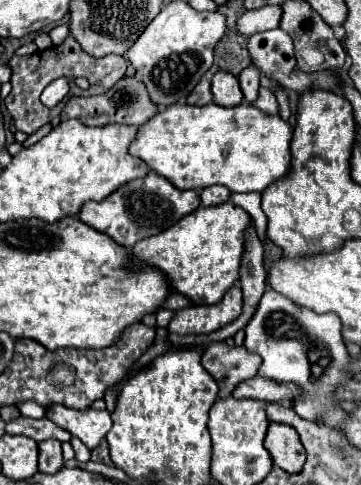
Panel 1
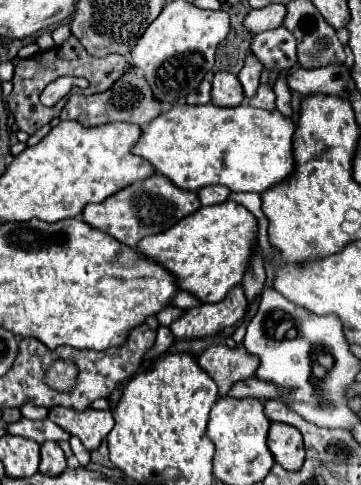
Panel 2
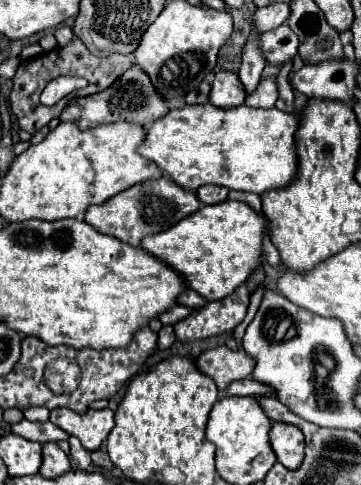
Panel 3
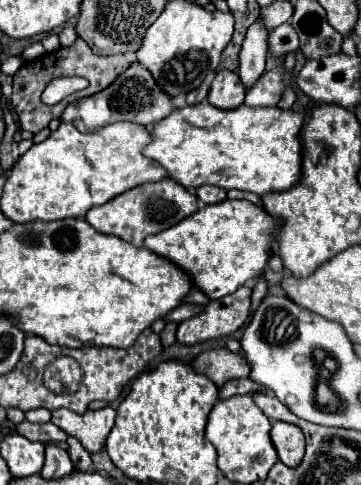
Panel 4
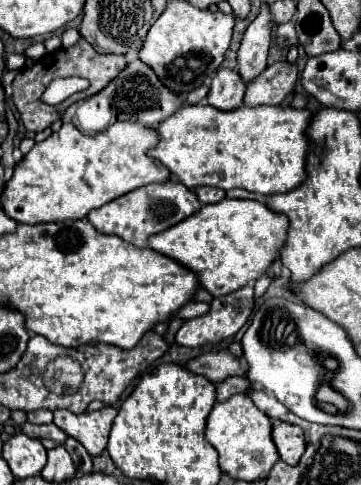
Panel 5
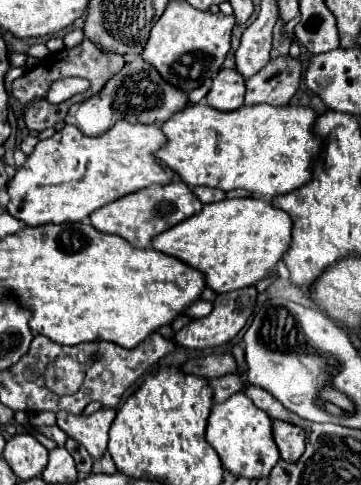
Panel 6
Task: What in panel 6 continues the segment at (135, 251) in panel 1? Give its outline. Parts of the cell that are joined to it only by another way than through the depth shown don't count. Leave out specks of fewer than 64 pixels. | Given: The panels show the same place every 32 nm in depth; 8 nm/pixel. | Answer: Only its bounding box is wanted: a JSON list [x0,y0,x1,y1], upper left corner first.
[152,198,292,294]

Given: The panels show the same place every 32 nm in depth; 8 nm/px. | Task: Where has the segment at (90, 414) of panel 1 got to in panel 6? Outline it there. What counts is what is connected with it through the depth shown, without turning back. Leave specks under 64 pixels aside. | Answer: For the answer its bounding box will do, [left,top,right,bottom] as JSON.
[56,408,116,458]

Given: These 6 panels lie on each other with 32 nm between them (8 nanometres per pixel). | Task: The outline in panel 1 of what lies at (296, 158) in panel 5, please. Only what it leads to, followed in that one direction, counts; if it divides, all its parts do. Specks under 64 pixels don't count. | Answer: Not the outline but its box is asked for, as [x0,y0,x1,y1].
[128,102,290,192]

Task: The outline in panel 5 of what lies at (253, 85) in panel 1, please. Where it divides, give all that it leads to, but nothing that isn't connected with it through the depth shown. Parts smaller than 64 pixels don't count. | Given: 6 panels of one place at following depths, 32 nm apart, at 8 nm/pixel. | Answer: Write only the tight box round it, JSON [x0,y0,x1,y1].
[238,4,272,84]

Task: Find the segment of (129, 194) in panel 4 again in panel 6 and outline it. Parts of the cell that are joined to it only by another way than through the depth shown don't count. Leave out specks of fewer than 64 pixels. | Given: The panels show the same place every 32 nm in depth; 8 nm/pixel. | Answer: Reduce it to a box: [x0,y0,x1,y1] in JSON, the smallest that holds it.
[90,180,202,248]

